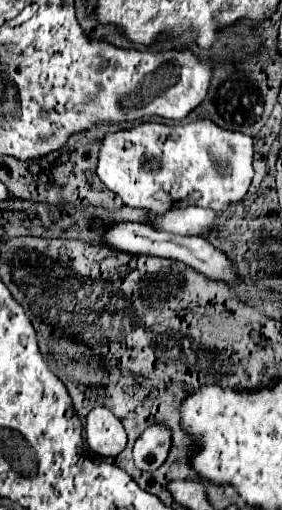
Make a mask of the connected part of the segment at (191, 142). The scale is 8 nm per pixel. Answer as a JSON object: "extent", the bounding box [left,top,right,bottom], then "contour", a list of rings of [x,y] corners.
{"extent":[97,120,253,214],"contour":[[[199,120],[195,124],[137,124],[131,130],[111,132],[103,140],[99,152],[97,174],[103,184],[121,196],[125,206],[141,208],[149,214],[165,214],[173,208],[203,206],[221,212],[225,206],[237,204],[247,194],[253,180],[253,138],[223,130],[211,120]]]}

